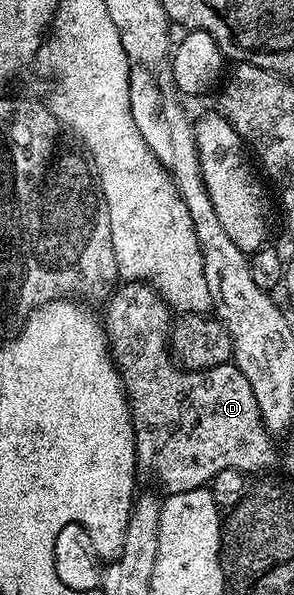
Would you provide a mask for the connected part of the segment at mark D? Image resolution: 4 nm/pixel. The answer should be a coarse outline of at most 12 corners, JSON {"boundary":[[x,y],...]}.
{"boundary":[[122,282],[103,322],[137,466],[166,496],[273,455],[236,363],[186,371],[171,308]]}

